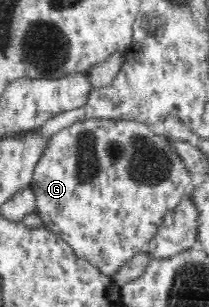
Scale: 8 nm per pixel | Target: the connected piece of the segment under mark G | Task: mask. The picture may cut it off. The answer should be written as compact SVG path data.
M85 119L82 121L75 121L73 124L61 129L58 133L47 139L47 143L45 143L42 148L41 156L36 162L30 188L34 191L36 196L36 211L41 217L41 220L43 220L45 226L51 229L57 236L66 240L67 243L73 247L77 256L82 259L87 259L91 264L101 269L103 273L111 276L111 274L132 256L145 252L145 247L157 234L164 216L170 210L173 210L173 208L177 208L187 195L190 182L191 179L188 170L184 167L183 161L174 153L169 143L167 143L166 136L157 135L149 129L148 125L132 120Z

